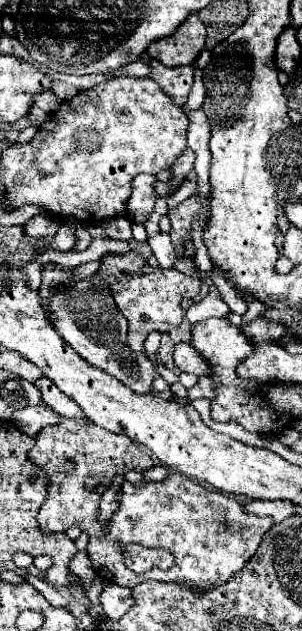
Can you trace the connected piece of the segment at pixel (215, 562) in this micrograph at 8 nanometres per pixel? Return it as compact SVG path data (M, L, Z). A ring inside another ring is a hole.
M171 472L163 482L125 482L121 492L121 504L117 512L113 512L111 520L107 520L105 534L93 536L87 552L93 562L93 570L109 584L123 588L133 588L147 580L177 582L179 586L187 586L197 592L223 586L249 562L261 542L261 536L273 526L269 516L261 518L249 514L245 512L245 504L237 498L217 490L211 492L199 482L177 472ZM131 544L163 548L173 554L175 566L167 572L151 570L147 574L137 574L125 566L125 552L121 548Z

